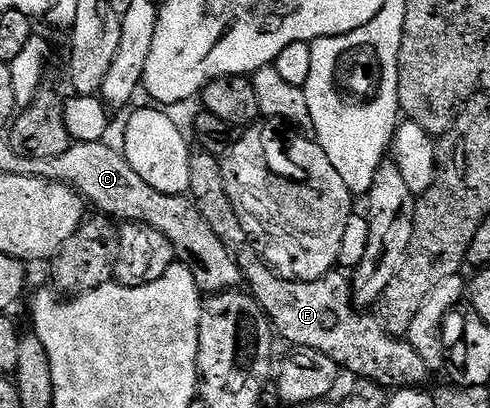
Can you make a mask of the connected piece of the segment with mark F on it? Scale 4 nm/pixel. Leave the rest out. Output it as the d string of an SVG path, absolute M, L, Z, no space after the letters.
M198 146L192 147L189 182L190 198L195 201L205 222L213 228L213 233L219 235L221 242L233 250L234 260L239 264L246 287L263 308L271 321L274 335L280 341L288 340L295 348L321 350L321 354L329 354L329 358L333 358L333 362L337 362L344 373L352 372L352 377L372 380L388 390L418 388L427 384L429 369L421 354L417 354L417 350L413 350L406 339L392 336L378 315L364 314L356 309L352 281L348 277L346 280L342 271L332 270L313 282L283 280L275 275L256 245L255 249L253 245L239 240L244 221L227 196L220 157Z

